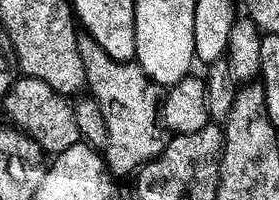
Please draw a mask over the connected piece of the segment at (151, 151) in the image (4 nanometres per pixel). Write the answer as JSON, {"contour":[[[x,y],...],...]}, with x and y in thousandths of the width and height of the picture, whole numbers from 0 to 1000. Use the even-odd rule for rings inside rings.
{"contour":[[[315,180],[287,205],[283,260],[297,290],[308,425],[369,540],[369,580],[384,600],[391,735],[376,755],[376,795],[387,845],[419,880],[487,875],[505,835],[556,805],[599,725],[599,670],[570,605],[581,455],[516,370],[513,340],[473,305],[416,310]]]}

